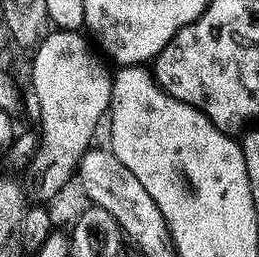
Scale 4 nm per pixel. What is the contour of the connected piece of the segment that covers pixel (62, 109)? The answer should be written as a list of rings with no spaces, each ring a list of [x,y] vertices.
[[[59,30],[53,34],[47,34],[33,52],[34,95],[42,114],[41,147],[28,170],[28,199],[34,205],[52,204],[70,182],[75,182],[82,157],[95,146],[98,126],[103,126],[110,114],[114,92],[114,75],[98,60],[99,52],[85,34]]]

